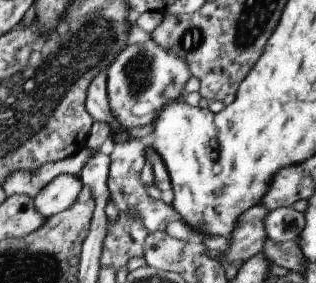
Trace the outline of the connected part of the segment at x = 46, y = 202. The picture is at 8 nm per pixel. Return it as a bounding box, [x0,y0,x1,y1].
[33,174,83,219]

